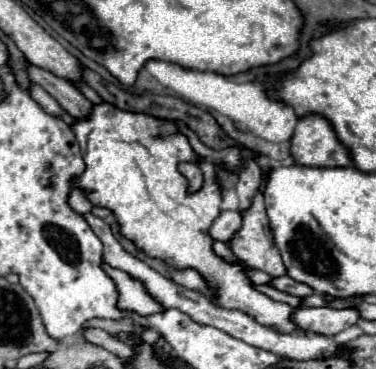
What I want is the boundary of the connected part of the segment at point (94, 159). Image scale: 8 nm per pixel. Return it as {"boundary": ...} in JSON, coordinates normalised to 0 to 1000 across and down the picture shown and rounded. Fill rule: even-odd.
{"boundary":[[[271,276],[271,282],[245,287],[245,304],[234,320],[202,325],[191,336],[191,358],[213,390],[218,428],[229,444],[229,461],[213,477],[202,477],[191,488],[191,499],[250,558],[287,564],[303,580],[324,640],[351,650],[362,661],[362,672],[378,678],[383,688],[394,688],[399,699],[420,699],[463,732],[511,726],[521,737],[532,737],[532,748],[548,759],[548,770],[559,770],[559,786],[569,786],[569,797],[559,802],[564,824],[590,829],[590,835],[644,840],[649,851],[670,856],[686,878],[718,883],[718,889],[755,900],[755,905],[798,900],[798,889],[777,867],[777,846],[782,846],[777,829],[766,829],[755,818],[734,818],[734,813],[713,808],[707,797],[676,786],[676,770],[660,753],[654,726],[638,710],[601,710],[596,699],[574,694],[574,683],[564,672],[569,645],[553,634],[564,602],[585,585],[585,547],[590,547],[590,515],[585,515],[585,499],[574,493],[569,444],[532,428],[511,407],[500,374],[473,358],[473,336],[463,325],[431,325],[431,320],[415,320],[399,309],[340,304],[340,298],[324,298],[303,282]],[[484,434],[521,439],[543,472],[543,499],[516,526],[500,520],[500,488],[468,455],[473,439],[484,439]]]}

